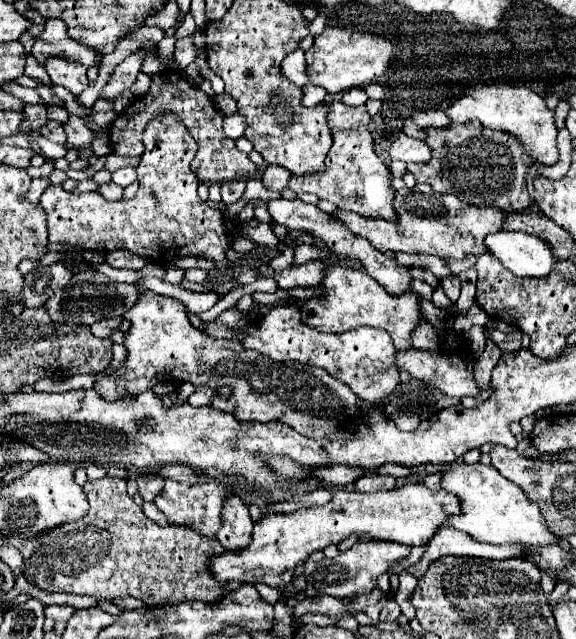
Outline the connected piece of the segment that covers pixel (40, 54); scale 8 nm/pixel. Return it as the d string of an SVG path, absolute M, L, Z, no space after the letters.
M58 18L46 20L44 30L34 38L32 56L36 58L38 64L44 64L44 60L50 56L60 56L66 60L80 62L86 68L98 60L98 54L92 48L86 48L84 44L78 44L78 42L68 38L66 24Z

